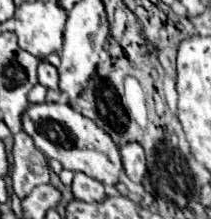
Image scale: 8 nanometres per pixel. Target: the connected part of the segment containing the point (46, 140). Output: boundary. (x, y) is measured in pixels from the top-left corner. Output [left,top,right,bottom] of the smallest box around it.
[23,103,121,185]

